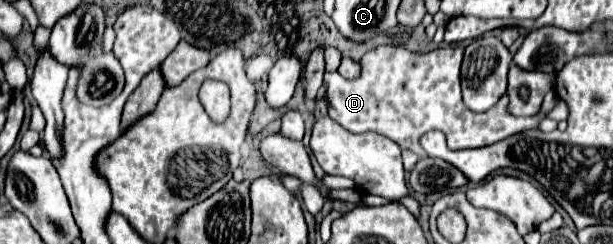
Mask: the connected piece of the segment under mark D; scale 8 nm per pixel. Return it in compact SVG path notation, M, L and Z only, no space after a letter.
M379 45L361 59L361 75L345 81L337 71L325 73L325 97L329 101L329 117L351 133L379 133L395 141L401 149L411 149L419 157L427 157L419 149L419 137L431 129L447 135L449 149L485 147L507 139L525 129L535 129L547 111L557 103L555 91L545 95L543 111L531 119L507 115L507 95L503 95L491 111L473 113L465 109L461 99L459 67L463 59L461 47L443 47L429 53L413 53L401 45Z

